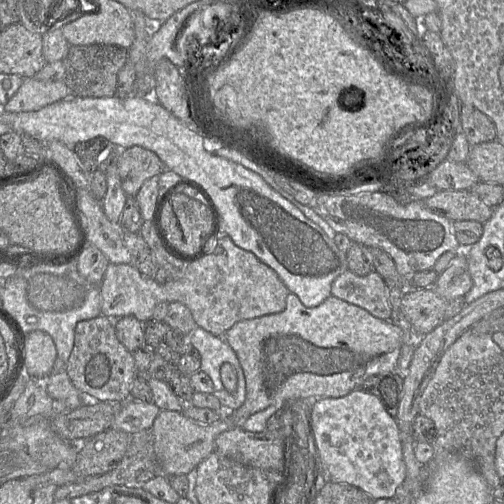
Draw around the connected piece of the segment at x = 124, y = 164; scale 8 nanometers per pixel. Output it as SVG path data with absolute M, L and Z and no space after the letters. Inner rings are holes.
M141 146L121 149L117 166L127 196L136 196L147 179L169 170L153 151Z

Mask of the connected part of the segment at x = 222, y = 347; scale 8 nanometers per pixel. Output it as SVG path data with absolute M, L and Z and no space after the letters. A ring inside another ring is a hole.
M197 327L188 337L201 355L200 371L205 372L213 381L215 391L224 389L220 376L220 368L224 363L231 364L237 374L237 389L234 393L238 408L242 406L246 397L246 380L244 371L235 351L221 336Z

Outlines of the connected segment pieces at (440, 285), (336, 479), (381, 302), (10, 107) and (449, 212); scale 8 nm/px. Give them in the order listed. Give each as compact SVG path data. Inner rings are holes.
M460 251L451 260L448 267L439 274L433 288L440 296L449 301L465 296L472 285L466 254Z
M357 388L344 397L323 398L309 405L310 422L326 481L354 486L367 493L373 501L381 498L394 499L405 480L406 467L397 422L387 413L381 401Z
M346 270L333 281L331 294L367 310L379 319L390 321L390 287L376 271L358 276Z
M34 77L24 78L22 85L13 97L5 104L4 109L9 112L36 111L70 96L76 95L71 95L71 91L64 80L43 81Z
M438 190L423 203L451 221L471 220L484 224L494 211L471 190Z

